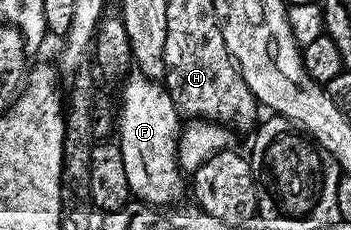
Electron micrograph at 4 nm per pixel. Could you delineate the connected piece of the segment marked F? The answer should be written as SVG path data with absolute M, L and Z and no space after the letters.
M134 73L129 76L121 84L122 87L122 103L120 99L120 106L116 111L116 142L118 148L120 149L120 153L124 157L124 174L128 176L128 185L130 186L131 196L135 200L142 200L143 203L155 204L155 205L174 205L179 202L178 199L182 195L182 190L187 190L188 183L186 183L182 178L184 178L183 172L180 170L178 166L178 137L180 134L180 116L178 113L178 107L172 101L172 97L170 96L169 91L166 90L165 86L161 82L155 81L153 79L146 78L145 75L141 73Z

